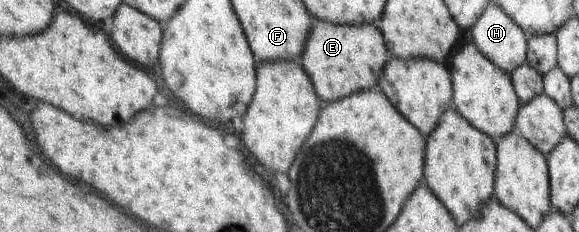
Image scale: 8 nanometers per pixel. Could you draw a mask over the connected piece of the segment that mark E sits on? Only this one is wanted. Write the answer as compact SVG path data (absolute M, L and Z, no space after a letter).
M313 16L313 30L300 62L313 80L322 102L328 104L328 102L333 103L345 99L360 91L379 88L379 81L381 76L385 74L385 66L391 57L387 40L378 25L368 23L365 25L341 25L329 23Z

